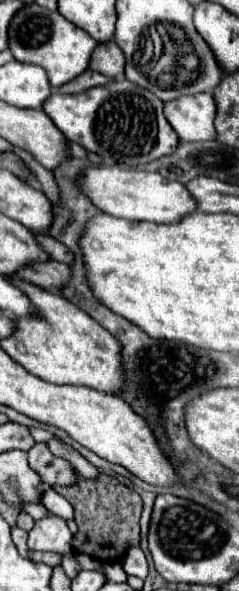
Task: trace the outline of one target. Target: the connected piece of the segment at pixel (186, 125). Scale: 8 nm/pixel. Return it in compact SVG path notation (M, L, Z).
M212 93L182 95L164 103L164 115L182 141L214 139L214 113Z

